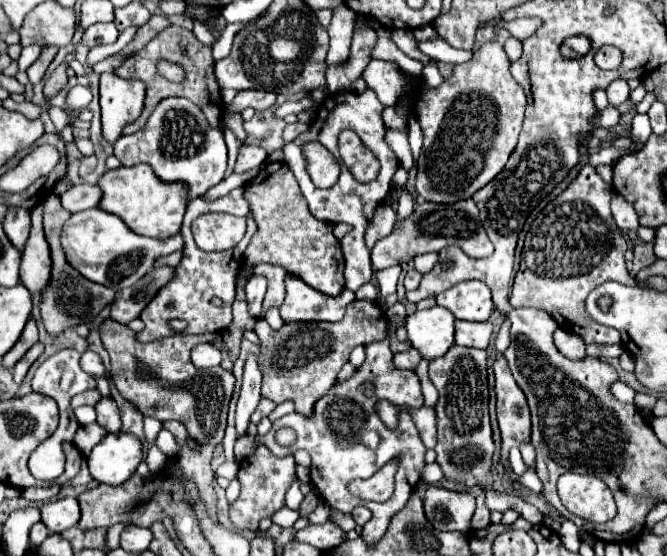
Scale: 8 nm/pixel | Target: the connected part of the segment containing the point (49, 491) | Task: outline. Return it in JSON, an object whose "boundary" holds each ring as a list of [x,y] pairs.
{"boundary":[[[53,483],[53,485],[47,485],[47,487],[27,487],[21,491],[21,495],[27,499],[27,501],[47,501],[47,499],[53,499],[57,497],[61,485]]]}

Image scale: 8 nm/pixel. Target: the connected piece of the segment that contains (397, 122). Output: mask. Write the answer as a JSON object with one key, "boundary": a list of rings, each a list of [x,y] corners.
{"boundary":[[[385,107],[382,111],[382,119],[385,121],[387,127],[393,127],[393,129],[403,129],[407,125],[407,121],[403,119],[396,111],[395,108]]]}

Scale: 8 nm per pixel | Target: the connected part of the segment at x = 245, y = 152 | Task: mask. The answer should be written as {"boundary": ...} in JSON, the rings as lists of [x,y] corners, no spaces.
{"boundary":[[[243,143],[239,147],[239,157],[235,163],[235,173],[243,173],[247,169],[259,167],[263,165],[267,159],[267,153],[259,147],[259,145],[251,145],[251,143]]]}

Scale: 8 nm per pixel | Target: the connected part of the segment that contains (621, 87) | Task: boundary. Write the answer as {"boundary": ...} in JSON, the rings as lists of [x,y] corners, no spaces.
{"boundary":[[[617,79],[607,87],[607,97],[613,107],[619,107],[623,101],[629,99],[629,85],[623,79]]]}

